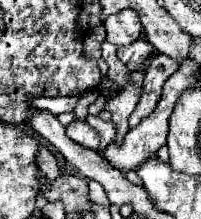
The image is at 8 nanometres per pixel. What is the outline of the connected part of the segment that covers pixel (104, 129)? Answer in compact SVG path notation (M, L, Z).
M88 115L86 118L86 122L94 130L98 130L100 132L100 146L98 146L98 154L102 154L104 150L106 150L106 146L112 142L112 138L114 138L114 124L112 122L104 122L104 120L100 120L98 116Z

